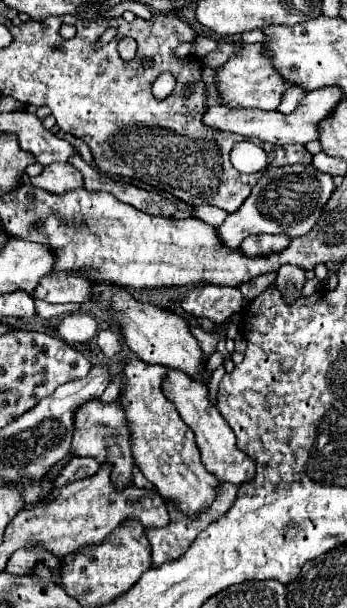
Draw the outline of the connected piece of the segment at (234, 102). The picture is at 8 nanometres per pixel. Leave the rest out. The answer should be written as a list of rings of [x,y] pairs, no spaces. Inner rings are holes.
[[[255,42],[255,44],[245,44],[239,56],[231,58],[227,64],[217,68],[217,88],[223,96],[223,104],[229,108],[273,110],[279,106],[285,90],[291,86],[289,82],[285,82],[285,78],[281,78],[269,54],[265,54],[265,44]]]

